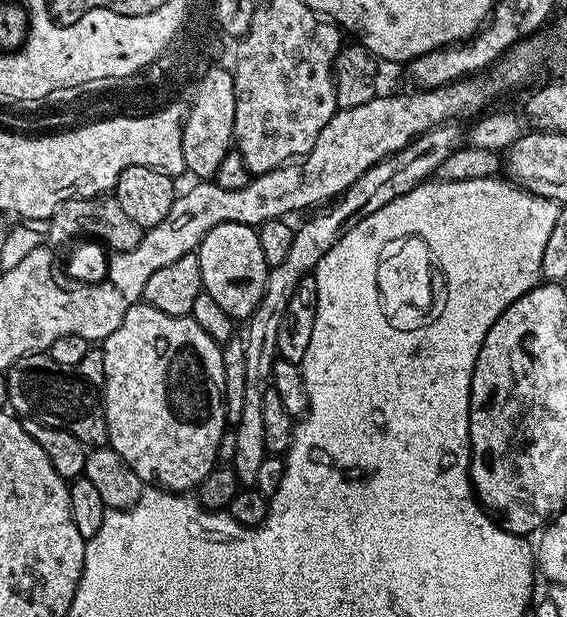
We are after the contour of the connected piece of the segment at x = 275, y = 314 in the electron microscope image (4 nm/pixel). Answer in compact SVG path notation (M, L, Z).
M455 123L439 125L436 129L422 133L420 137L410 141L401 151L397 151L393 155L381 159L381 163L369 167L369 171L365 171L365 175L361 175L361 179L353 182L334 201L330 202L326 207L312 212L308 216L312 217L303 226L298 226L295 229L293 244L289 246L289 255L287 258L281 263L270 266L267 282L265 283L265 295L261 295L261 303L257 307L257 311L253 311L253 315L246 318L245 321L245 325L247 325L247 333L245 332L245 336L243 337L243 346L245 347L245 404L241 411L241 419L234 422L233 425L233 431L237 435L237 448L233 459L229 463L231 468L235 470L240 486L254 486L259 468L261 468L261 463L265 463L265 459L269 455L265 447L265 431L263 430L261 416L263 414L263 400L265 399L265 391L269 391L272 388L271 378L275 376L275 362L279 352L279 348L277 347L277 330L281 327L281 318L285 316L285 307L289 307L289 299L293 299L293 291L299 286L301 279L314 274L315 269L321 263L321 259L325 259L325 255L329 255L329 251L333 251L335 244L354 225L362 226L366 218L369 215L373 215L373 211L381 211L381 207L393 203L393 199L397 199L401 195L413 191L418 185L424 184L435 173L437 167L441 167L441 163L445 163L445 159L449 159L449 155L453 155L453 151L460 148L461 129L459 133L459 127Z

